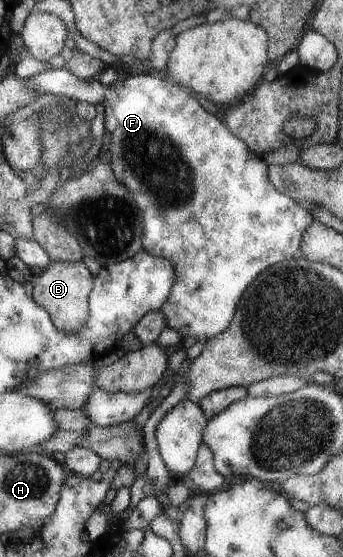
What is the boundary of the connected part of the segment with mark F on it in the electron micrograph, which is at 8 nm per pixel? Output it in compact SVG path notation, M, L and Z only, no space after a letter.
M50 67L46 71L39 71L31 77L22 79L23 86L33 94L40 95L55 95L65 98L70 98L74 102L84 101L91 105L101 103L105 112L105 131L111 135L111 148L109 149L109 163L114 174L114 179L121 183L131 195L131 200L135 203L138 211L141 213L142 249L148 253L153 253L155 256L166 258L174 267L175 280L171 287L171 292L167 295L167 300L159 309L163 315L163 320L166 325L177 331L179 336L184 339L187 336L194 337L199 342L215 338L219 333L222 333L233 319L235 307L239 297L243 291L259 276L263 269L274 265L275 263L292 259L296 256L299 250L302 234L305 229L312 223L310 211L303 205L291 200L287 195L278 193L267 178L268 166L255 153L252 153L237 137L234 137L226 126L215 115L210 115L199 105L199 103L190 95L189 91L179 87L171 81L159 78L156 73L142 73L127 77L121 86L103 87L95 79L88 81L76 79L71 73L68 73L64 68L53 70Z

